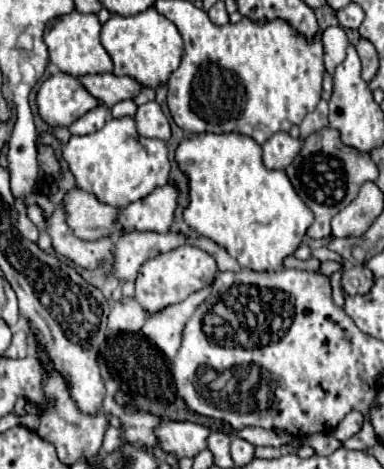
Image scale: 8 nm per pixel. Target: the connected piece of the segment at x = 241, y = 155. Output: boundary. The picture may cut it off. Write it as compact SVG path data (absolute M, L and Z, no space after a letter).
M195 135L185 139L175 153L179 169L189 177L189 197L191 203L185 209L185 223L195 229L199 235L209 237L217 245L225 247L231 257L237 259L241 267L247 267L257 273L275 271L283 265L283 259L293 255L303 243L307 229L313 223L313 211L295 195L291 181L285 171L269 171L261 161L261 147L247 135Z

